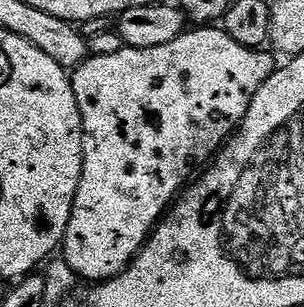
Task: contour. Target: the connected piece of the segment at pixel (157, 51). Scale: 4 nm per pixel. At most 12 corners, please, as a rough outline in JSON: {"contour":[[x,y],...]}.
{"contour":[[200,25],[71,72],[62,259],[113,279],[278,67]]}

